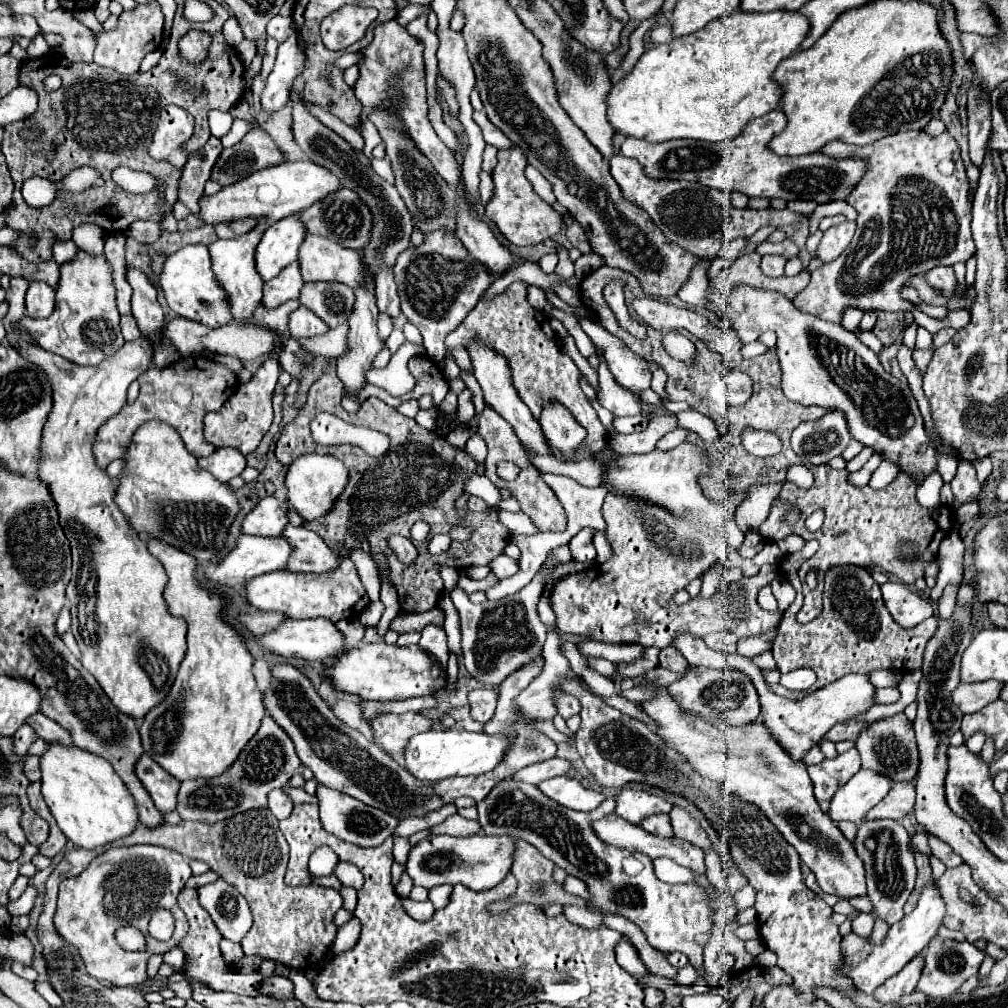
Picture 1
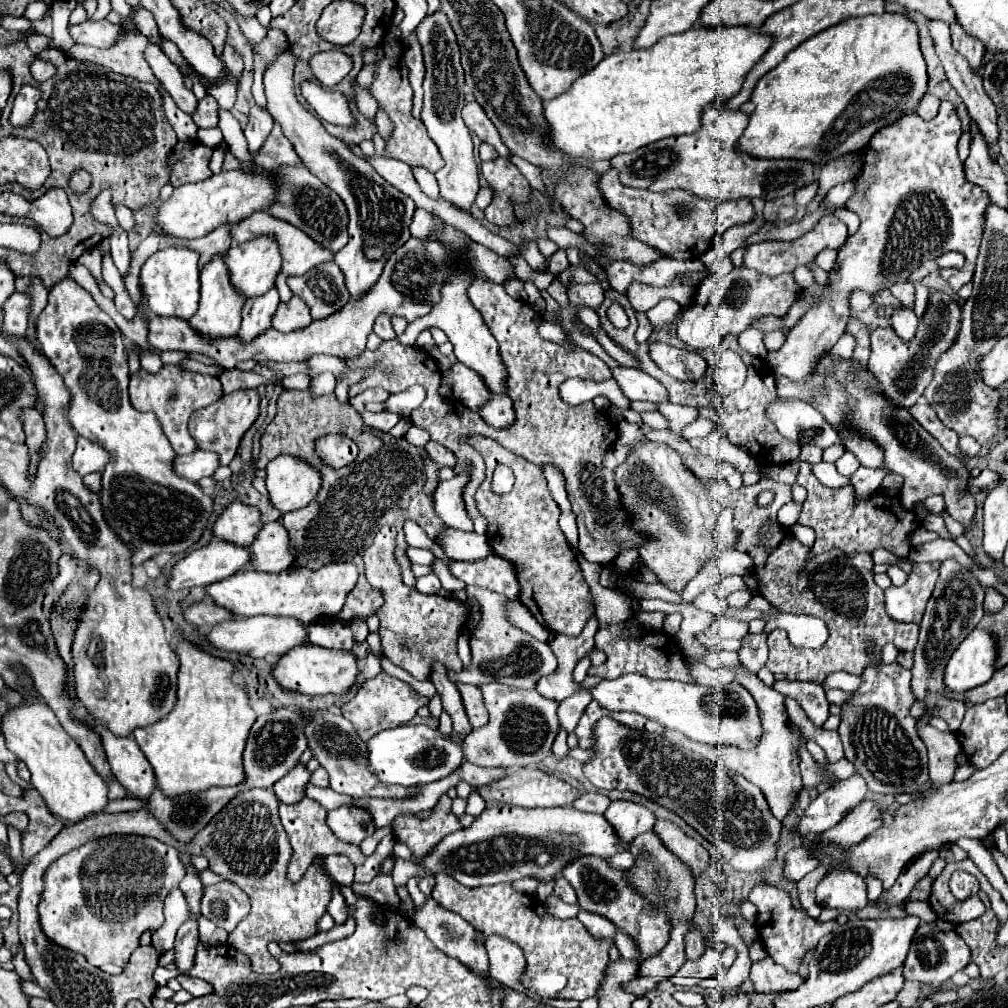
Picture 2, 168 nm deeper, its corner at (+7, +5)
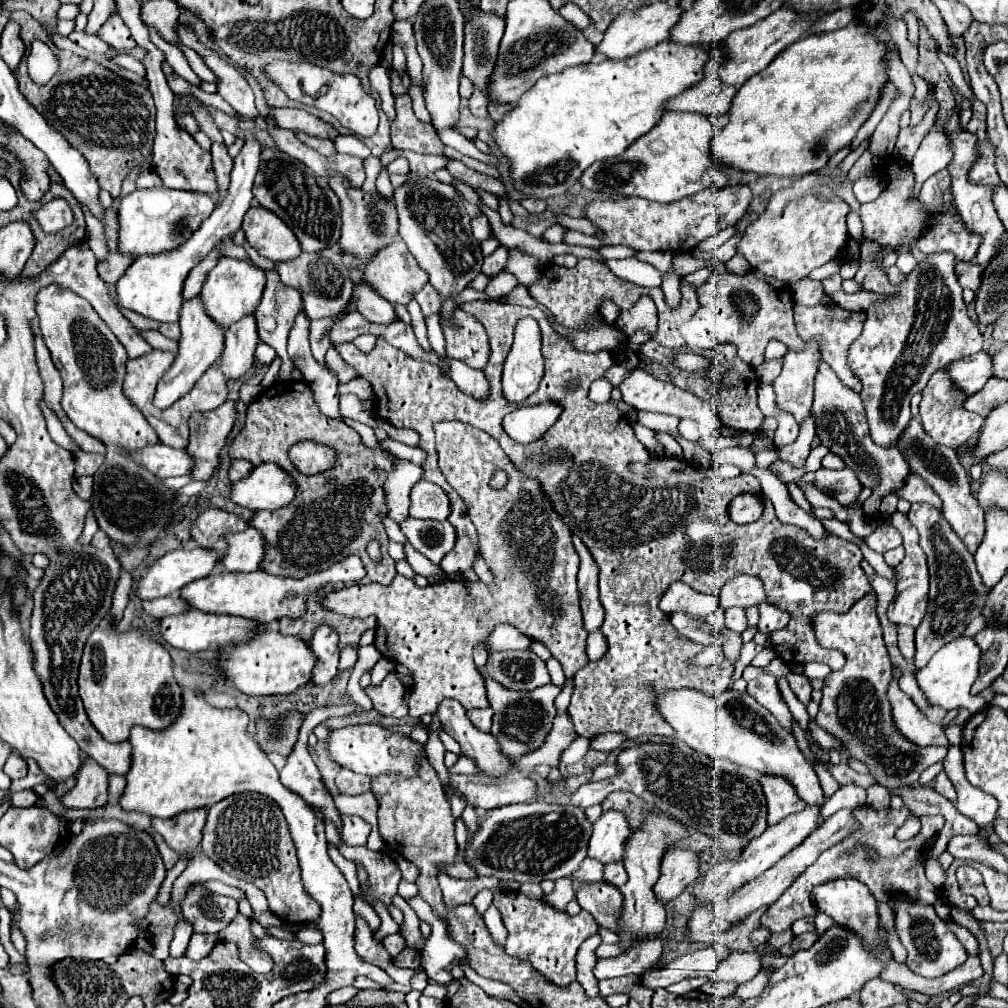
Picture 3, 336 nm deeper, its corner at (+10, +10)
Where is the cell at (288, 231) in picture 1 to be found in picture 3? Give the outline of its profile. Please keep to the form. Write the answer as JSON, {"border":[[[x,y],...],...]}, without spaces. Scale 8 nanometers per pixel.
{"border":[[[223,257],[213,267],[213,271],[209,273],[209,277],[201,289],[205,309],[209,311],[209,315],[213,315],[213,319],[219,325],[229,327],[237,319],[245,317],[247,313],[253,313],[257,309],[261,295],[263,295],[263,289],[265,289],[265,281],[267,281],[265,271],[261,271],[261,267],[255,267],[253,263],[243,261],[243,259]]]}

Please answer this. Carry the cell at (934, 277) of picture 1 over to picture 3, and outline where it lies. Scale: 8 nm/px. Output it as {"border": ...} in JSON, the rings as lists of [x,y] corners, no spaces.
{"border":[[[957,261],[955,263],[955,273],[959,279],[961,287],[969,287],[969,289],[977,289],[981,283],[981,273],[983,269],[977,267],[975,263],[965,263],[965,261]]]}

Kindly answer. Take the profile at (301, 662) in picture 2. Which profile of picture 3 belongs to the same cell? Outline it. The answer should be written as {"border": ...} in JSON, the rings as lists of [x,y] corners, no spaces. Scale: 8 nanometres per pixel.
{"border":[[[267,629],[257,639],[235,647],[231,653],[221,653],[215,663],[235,683],[235,687],[247,695],[289,695],[313,681],[313,667],[317,655],[299,637],[285,637],[279,631]]]}

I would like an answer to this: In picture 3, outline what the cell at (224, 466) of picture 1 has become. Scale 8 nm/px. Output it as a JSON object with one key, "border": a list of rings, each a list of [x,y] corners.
{"border":[[[163,443],[141,449],[131,455],[133,459],[141,461],[145,469],[153,471],[157,477],[163,477],[163,479],[187,475],[193,469],[193,455],[189,455],[187,449],[171,449]]]}

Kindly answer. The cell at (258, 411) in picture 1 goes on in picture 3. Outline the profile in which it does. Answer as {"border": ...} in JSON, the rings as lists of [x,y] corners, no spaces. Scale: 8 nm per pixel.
{"border":[[[225,401],[209,413],[195,413],[189,419],[189,445],[187,451],[195,457],[191,475],[195,481],[209,479],[221,461],[221,449],[237,419],[235,401]]]}

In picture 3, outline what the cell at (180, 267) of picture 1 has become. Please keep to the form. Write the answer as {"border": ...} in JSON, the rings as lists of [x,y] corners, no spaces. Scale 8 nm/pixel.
{"border":[[[243,131],[243,139],[245,145],[241,149],[241,153],[233,159],[233,169],[231,169],[231,185],[229,185],[229,195],[223,203],[219,203],[215,207],[215,211],[199,225],[199,229],[193,233],[193,237],[189,241],[185,241],[183,245],[171,249],[171,251],[163,251],[157,255],[141,255],[139,259],[133,261],[133,265],[125,271],[125,275],[117,281],[117,299],[123,307],[155,319],[155,321],[177,321],[179,319],[179,311],[183,307],[183,283],[189,275],[189,271],[227,235],[233,235],[243,221],[243,215],[247,213],[247,209],[251,207],[251,187],[253,187],[253,179],[259,167],[259,157],[261,157],[261,143],[255,137],[253,131]]]}

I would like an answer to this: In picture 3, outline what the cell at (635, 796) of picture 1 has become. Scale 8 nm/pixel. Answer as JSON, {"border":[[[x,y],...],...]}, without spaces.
{"border":[[[609,809],[593,823],[593,835],[589,839],[589,857],[603,863],[621,861],[625,855],[625,845],[635,829],[629,823],[629,815],[623,811]]]}

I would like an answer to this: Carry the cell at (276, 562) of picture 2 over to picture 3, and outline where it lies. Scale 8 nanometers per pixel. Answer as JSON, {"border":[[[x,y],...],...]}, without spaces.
{"border":[[[249,527],[239,535],[227,537],[229,549],[221,557],[223,571],[257,571],[265,557],[265,537],[259,529]]]}

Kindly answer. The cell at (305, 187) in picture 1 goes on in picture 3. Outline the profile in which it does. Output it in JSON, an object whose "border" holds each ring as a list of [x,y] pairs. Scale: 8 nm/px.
{"border":[[[167,187],[137,189],[131,195],[123,197],[119,203],[119,249],[123,253],[139,257],[179,247],[199,227],[201,219],[207,219],[211,215],[213,209],[215,203],[207,193]]]}

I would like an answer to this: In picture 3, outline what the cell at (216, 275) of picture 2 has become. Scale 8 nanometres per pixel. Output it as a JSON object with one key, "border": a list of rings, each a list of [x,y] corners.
{"border":[[[201,295],[185,301],[185,307],[181,309],[179,325],[181,325],[181,339],[179,339],[177,357],[175,357],[171,369],[165,373],[165,377],[161,377],[155,399],[153,399],[155,407],[159,407],[159,409],[171,407],[177,399],[181,399],[185,393],[189,393],[193,389],[195,381],[203,375],[203,371],[221,357],[221,351],[225,347],[225,329],[205,311]]]}

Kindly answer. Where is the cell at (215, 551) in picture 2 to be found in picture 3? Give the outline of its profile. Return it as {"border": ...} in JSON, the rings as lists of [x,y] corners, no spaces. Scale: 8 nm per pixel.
{"border":[[[189,547],[189,549],[177,549],[177,551],[169,551],[163,557],[159,557],[141,577],[139,581],[139,589],[137,589],[137,597],[141,599],[157,599],[157,597],[165,597],[171,595],[175,591],[179,591],[181,587],[189,585],[195,579],[201,579],[209,573],[213,573],[213,569],[217,569],[221,563],[221,555],[217,551],[209,551],[203,547]]]}

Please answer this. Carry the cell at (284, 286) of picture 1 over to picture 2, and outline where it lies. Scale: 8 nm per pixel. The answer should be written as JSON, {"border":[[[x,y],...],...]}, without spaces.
{"border":[[[272,288],[264,296],[246,300],[246,304],[242,308],[242,326],[238,332],[238,338],[244,344],[252,342],[256,336],[260,336],[260,332],[270,328],[270,320],[272,320],[272,314],[276,312],[278,302],[280,302],[280,298],[278,298],[276,288]]]}

